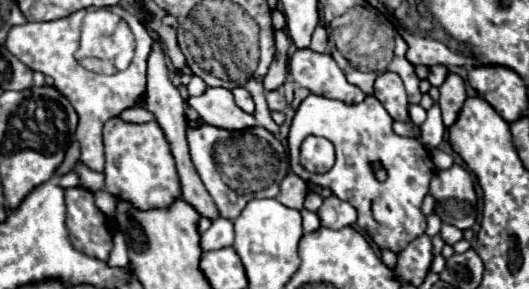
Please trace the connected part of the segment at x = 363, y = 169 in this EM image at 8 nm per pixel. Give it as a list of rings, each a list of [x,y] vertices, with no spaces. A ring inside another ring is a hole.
[[[309,95],[297,109],[293,123],[291,123],[291,131],[289,131],[289,165],[291,171],[295,175],[299,175],[303,181],[311,181],[313,185],[319,187],[327,187],[333,191],[333,195],[337,195],[339,199],[351,203],[357,209],[357,225],[371,235],[371,239],[383,249],[389,247],[395,253],[403,251],[415,237],[425,233],[425,217],[421,213],[421,203],[423,197],[429,191],[429,181],[435,173],[435,165],[429,157],[427,147],[419,141],[419,139],[409,139],[409,137],[401,137],[397,133],[393,133],[391,129],[393,119],[391,115],[385,111],[385,107],[371,95],[365,97],[365,101],[357,103],[357,105],[345,105],[343,101],[335,101],[335,99],[327,99],[327,97],[319,97],[319,95]],[[309,135],[323,135],[325,139],[333,141],[335,151],[337,151],[337,161],[335,167],[325,173],[325,175],[315,175],[305,171],[299,165],[299,159],[295,157],[295,149],[299,149],[301,141]],[[379,161],[383,163],[383,167],[387,169],[387,179],[383,183],[377,183],[373,173],[371,173],[371,163]],[[389,193],[393,197],[403,197],[405,199],[405,221],[403,225],[395,227],[395,229],[385,229],[383,223],[379,223],[373,217],[373,199],[377,199],[379,195]]]

